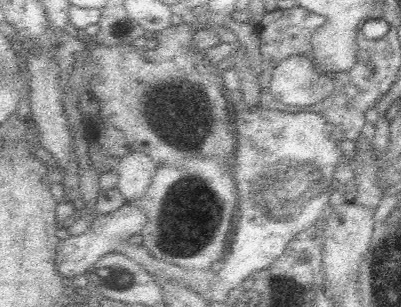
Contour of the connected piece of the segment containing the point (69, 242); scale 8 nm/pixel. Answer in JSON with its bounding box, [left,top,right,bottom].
[56,203,146,278]

